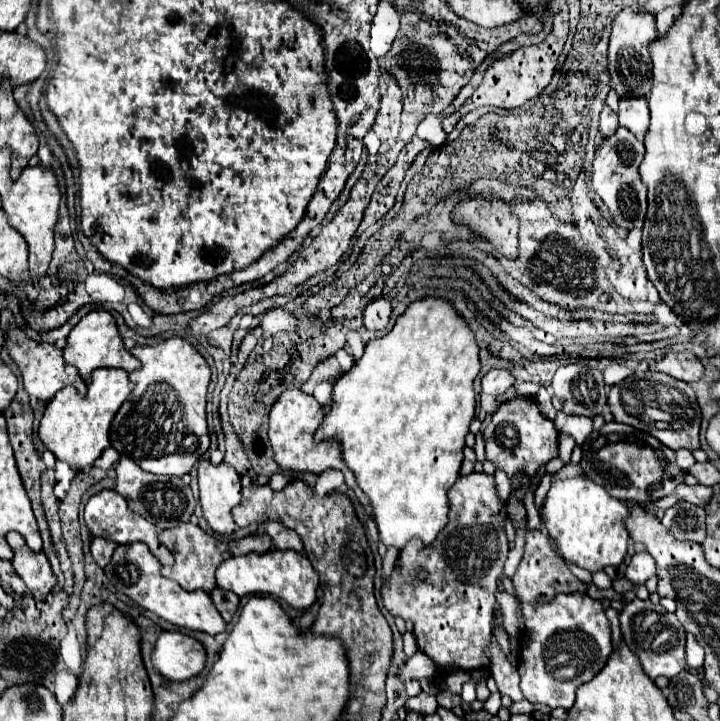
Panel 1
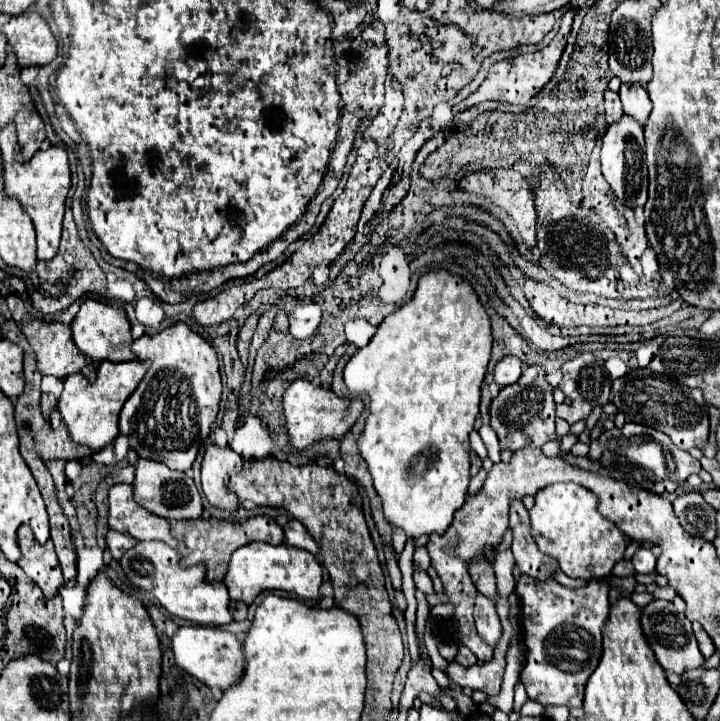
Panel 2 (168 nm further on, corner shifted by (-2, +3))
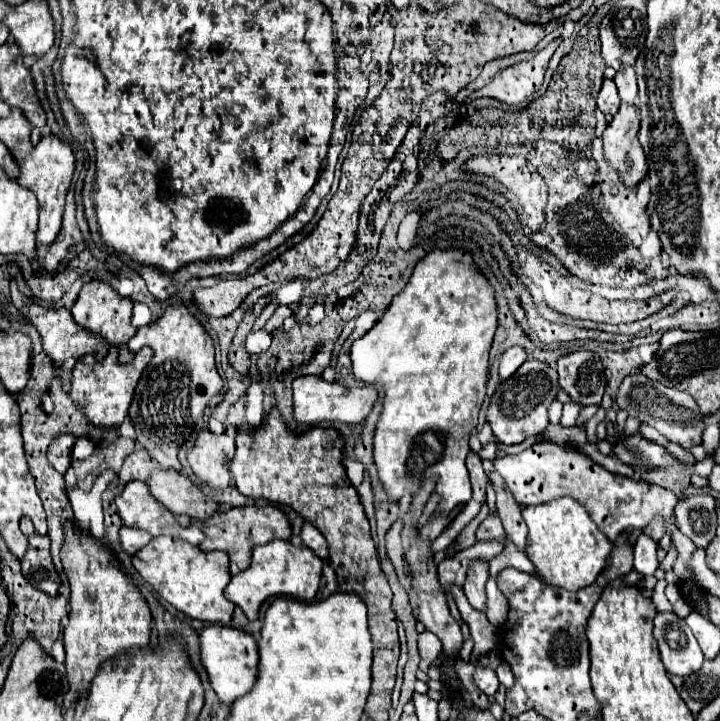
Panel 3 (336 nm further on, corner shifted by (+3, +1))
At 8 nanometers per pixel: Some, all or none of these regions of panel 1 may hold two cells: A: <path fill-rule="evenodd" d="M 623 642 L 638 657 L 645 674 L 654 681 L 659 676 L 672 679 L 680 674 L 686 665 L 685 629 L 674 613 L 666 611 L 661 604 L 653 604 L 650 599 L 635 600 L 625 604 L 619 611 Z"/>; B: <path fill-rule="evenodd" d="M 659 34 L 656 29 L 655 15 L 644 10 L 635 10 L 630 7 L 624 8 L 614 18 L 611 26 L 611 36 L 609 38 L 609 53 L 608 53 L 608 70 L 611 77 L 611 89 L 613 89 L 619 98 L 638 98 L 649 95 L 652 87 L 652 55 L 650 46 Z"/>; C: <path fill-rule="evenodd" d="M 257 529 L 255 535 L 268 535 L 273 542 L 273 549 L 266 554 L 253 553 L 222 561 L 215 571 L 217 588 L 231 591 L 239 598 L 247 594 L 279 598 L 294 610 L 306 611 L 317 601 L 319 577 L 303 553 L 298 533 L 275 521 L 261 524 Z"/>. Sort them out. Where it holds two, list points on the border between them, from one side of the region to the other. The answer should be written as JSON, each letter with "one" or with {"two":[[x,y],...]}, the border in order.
{"A":"one","B":"one","C":{"two":[[273,549],[289,548],[302,553]]}}

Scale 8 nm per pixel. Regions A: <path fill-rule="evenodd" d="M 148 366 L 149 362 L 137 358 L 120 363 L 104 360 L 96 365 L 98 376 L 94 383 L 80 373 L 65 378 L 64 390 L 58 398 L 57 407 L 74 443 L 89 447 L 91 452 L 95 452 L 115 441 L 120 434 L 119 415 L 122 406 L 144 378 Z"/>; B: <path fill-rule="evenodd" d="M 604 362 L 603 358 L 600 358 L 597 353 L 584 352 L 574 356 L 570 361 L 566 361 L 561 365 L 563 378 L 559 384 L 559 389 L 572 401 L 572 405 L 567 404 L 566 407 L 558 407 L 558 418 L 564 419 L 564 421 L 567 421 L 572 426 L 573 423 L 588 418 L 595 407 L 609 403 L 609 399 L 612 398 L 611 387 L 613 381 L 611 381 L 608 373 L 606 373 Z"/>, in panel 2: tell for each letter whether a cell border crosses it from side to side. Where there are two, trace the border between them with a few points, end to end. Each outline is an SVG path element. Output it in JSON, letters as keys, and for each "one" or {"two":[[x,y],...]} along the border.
{"A":"one","B":"one"}

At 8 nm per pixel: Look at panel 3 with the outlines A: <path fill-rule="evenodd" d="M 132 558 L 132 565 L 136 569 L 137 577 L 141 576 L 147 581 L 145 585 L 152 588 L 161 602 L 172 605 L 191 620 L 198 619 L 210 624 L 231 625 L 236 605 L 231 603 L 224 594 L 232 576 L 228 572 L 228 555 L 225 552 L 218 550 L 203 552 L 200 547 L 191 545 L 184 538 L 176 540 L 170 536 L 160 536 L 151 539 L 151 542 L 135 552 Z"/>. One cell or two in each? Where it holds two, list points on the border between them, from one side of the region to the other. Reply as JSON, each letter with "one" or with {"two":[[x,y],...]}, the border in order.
{"A":"one"}

